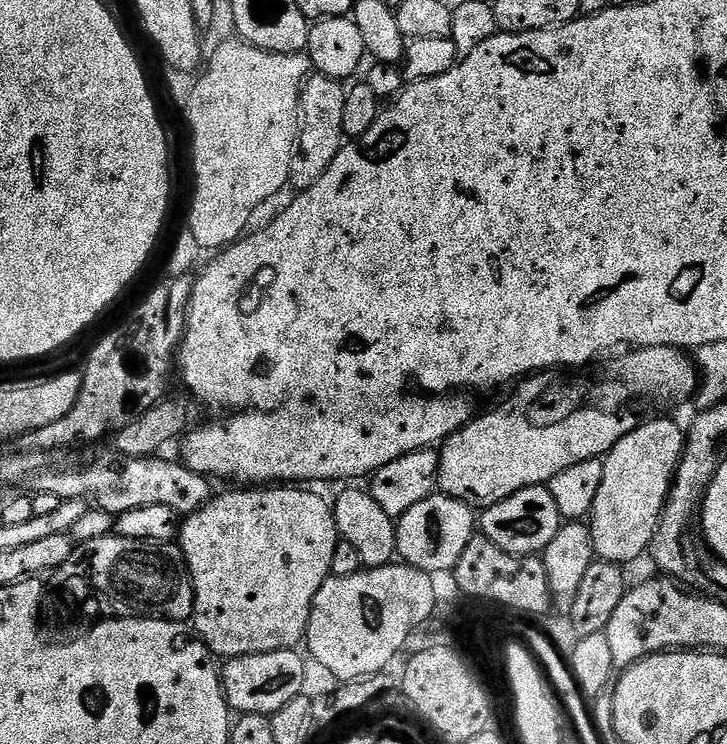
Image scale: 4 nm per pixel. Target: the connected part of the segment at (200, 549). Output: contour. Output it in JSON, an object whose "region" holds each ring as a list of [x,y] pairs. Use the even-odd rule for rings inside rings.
{"region":[[[264,486],[259,490],[248,490],[252,492],[224,492],[221,494],[213,495],[212,499],[208,501],[204,507],[198,509],[196,512],[191,513],[181,523],[180,530],[178,533],[178,547],[181,552],[184,554],[184,560],[188,564],[188,571],[192,574],[192,588],[196,591],[196,601],[194,602],[194,610],[192,611],[192,619],[191,623],[194,625],[195,635],[199,636],[201,640],[204,641],[205,644],[208,645],[209,649],[217,657],[224,656],[223,658],[231,658],[233,656],[243,656],[246,652],[276,652],[280,648],[292,648],[296,646],[296,643],[303,641],[305,639],[308,623],[310,622],[310,614],[312,613],[312,603],[314,602],[314,598],[318,594],[318,590],[324,583],[330,579],[330,573],[332,570],[332,563],[334,562],[334,546],[336,545],[336,541],[338,539],[338,533],[336,531],[336,519],[334,518],[334,514],[332,513],[333,505],[331,503],[328,504],[323,500],[320,496],[315,496],[312,492],[303,492],[303,487],[300,486]]]}

